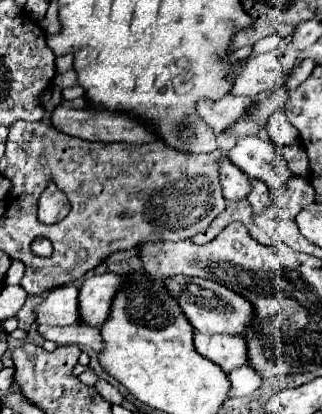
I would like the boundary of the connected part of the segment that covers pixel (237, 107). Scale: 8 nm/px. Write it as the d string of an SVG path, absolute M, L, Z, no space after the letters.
M226 94L222 96L222 100L200 100L198 102L198 114L212 124L214 132L222 132L228 124L232 124L234 120L238 120L244 110L250 106L250 98L242 98L242 96L234 96L234 94Z

